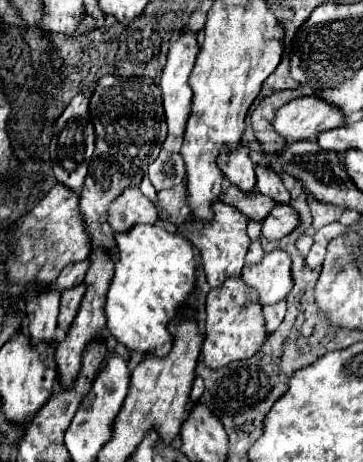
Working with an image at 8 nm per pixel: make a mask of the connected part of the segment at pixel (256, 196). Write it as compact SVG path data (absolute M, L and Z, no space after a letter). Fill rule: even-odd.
M233 185L227 187L223 201L227 205L233 205L243 215L247 215L249 219L255 219L255 221L263 221L271 213L271 209L277 205L273 199L261 195L257 189L243 193L239 187L233 187Z

